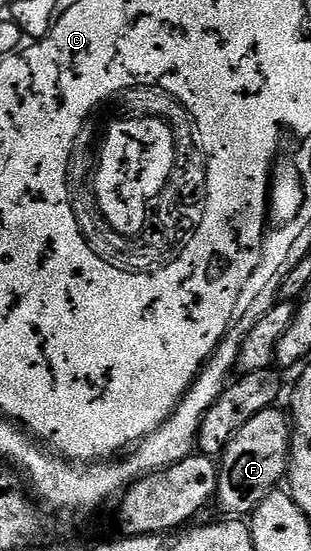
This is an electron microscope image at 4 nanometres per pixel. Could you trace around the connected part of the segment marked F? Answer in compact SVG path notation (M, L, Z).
M272 406L253 414L241 430L231 439L218 461L219 489L217 504L235 518L243 518L255 508L269 493L276 491L284 483L287 463L291 461L291 421L286 411L278 412Z

